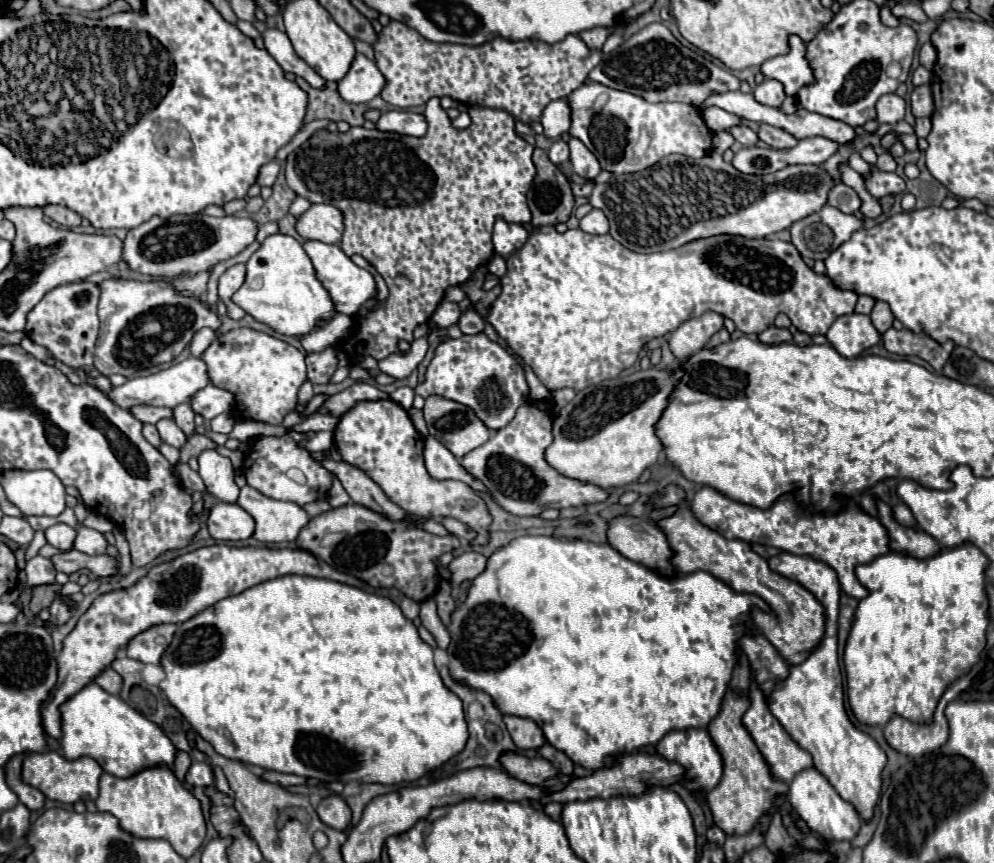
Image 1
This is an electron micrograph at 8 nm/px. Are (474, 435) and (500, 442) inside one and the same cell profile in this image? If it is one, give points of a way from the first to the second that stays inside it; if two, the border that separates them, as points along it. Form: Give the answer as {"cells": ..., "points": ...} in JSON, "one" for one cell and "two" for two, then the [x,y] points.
{"cells":"two","points":[[460,459],[466,457],[466,454],[469,454],[472,450],[478,449],[482,444],[486,444],[492,437],[493,431]]}

